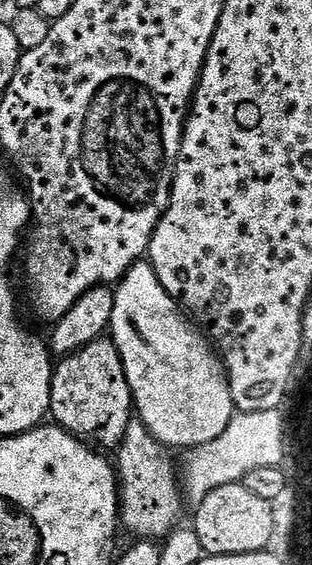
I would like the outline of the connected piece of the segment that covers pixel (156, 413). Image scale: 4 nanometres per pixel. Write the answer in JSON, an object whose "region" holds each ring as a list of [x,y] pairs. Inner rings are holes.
{"region":[[[150,261],[133,263],[114,291],[109,337],[117,352],[121,352],[137,416],[156,440],[168,448],[190,448],[217,440],[229,428],[237,411],[227,368],[212,343],[165,292]]]}

